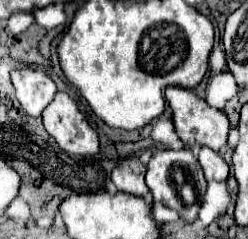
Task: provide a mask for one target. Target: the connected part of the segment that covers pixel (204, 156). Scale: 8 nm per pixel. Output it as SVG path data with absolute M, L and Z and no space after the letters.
M201 147L201 151L199 151L199 165L203 167L203 173L205 173L207 181L225 181L227 175L229 175L229 165L213 149Z

